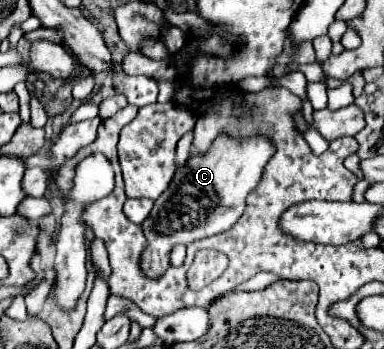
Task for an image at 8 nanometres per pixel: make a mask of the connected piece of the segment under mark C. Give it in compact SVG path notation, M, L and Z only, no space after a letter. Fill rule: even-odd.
M220 135L206 155L192 155L188 163L176 171L170 187L154 201L150 217L142 223L148 241L140 257L144 275L158 279L170 267L170 251L174 245L190 245L198 239L228 231L244 213L246 197L258 185L264 165L272 155L274 145L266 137L236 141L226 135Z

